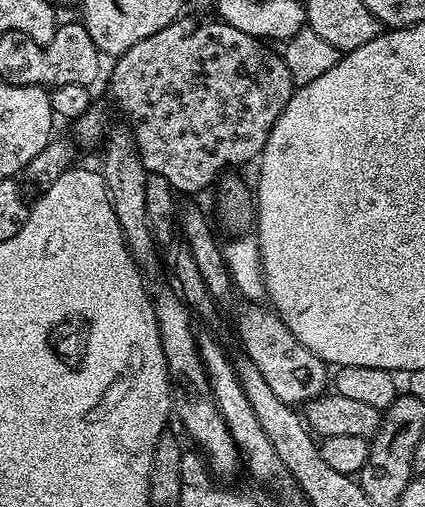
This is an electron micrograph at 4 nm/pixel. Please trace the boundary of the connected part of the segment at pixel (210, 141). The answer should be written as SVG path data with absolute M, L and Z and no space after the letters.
M188 17L176 18L170 24L166 24L166 28L162 28L162 32L154 32L154 36L146 36L146 40L138 40L138 44L134 44L134 48L130 48L115 59L116 67L112 70L112 98L120 105L121 112L128 114L129 124L127 123L127 125L130 127L132 137L136 139L136 151L140 153L144 169L149 174L161 174L171 184L173 191L179 192L181 195L183 195L182 193L202 193L208 185L211 187L227 171L224 170L227 166L240 166L243 162L250 161L251 158L252 161L259 159L278 116L282 116L286 104L292 99L294 89L290 68L286 68L283 57L277 51L275 54L271 50L271 48L273 49L271 45L265 44L261 39L250 36L246 32L238 32L238 28L225 22L219 20L195 22L194 19Z

